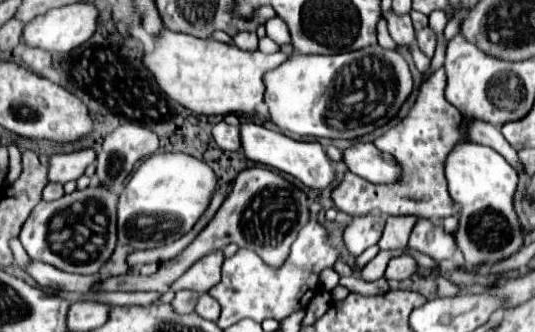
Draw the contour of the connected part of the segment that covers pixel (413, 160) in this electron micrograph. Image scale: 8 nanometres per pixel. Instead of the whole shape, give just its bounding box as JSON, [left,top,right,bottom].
[331,71,463,221]

